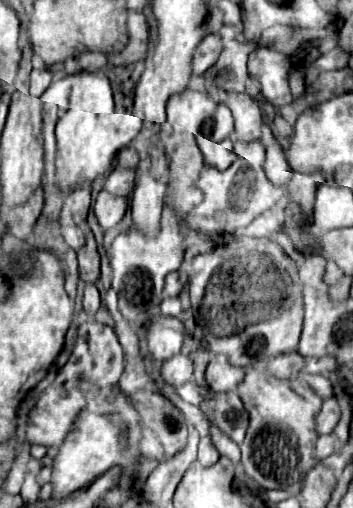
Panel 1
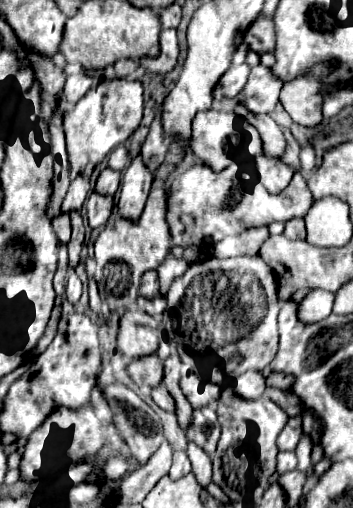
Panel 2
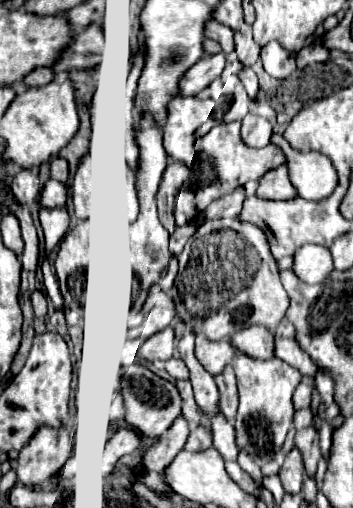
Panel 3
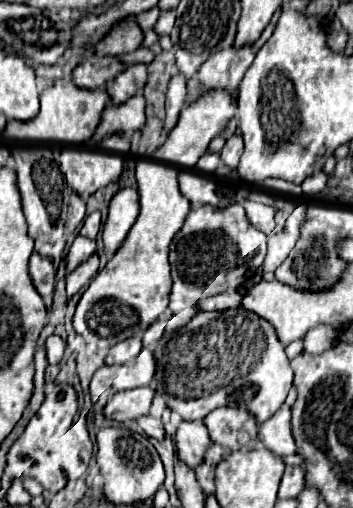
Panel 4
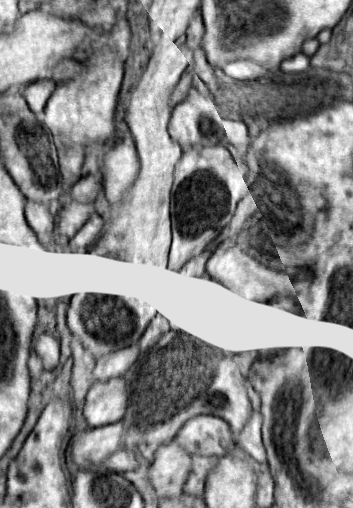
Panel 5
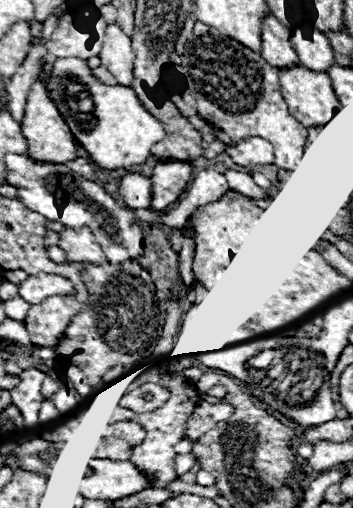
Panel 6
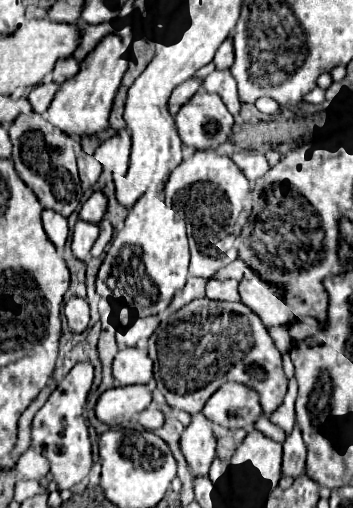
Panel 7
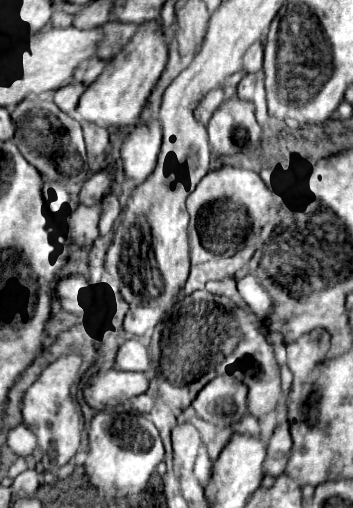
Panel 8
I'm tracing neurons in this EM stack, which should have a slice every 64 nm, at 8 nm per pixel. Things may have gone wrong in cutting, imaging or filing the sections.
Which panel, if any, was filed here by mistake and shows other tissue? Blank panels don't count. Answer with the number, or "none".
6

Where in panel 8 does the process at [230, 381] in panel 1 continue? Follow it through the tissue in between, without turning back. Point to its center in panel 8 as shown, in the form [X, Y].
[186, 439]

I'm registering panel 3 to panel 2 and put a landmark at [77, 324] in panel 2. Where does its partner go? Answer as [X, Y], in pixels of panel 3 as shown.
[50, 340]

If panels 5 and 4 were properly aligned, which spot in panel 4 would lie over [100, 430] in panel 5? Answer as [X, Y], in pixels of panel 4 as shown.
[123, 393]

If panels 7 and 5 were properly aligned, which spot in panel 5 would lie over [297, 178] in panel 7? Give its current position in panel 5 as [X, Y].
[283, 152]

